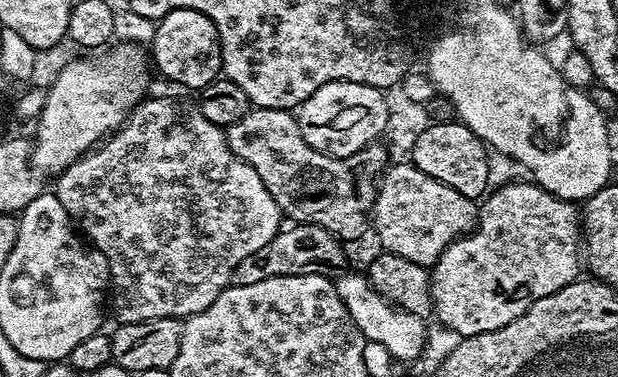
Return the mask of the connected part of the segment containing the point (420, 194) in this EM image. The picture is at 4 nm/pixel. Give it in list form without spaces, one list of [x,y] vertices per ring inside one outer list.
[[[394,162],[379,180],[377,199],[373,202],[371,212],[371,227],[381,238],[381,243],[386,252],[399,257],[407,257],[407,261],[415,261],[421,267],[429,269],[437,259],[447,250],[455,240],[462,235],[468,235],[473,230],[479,214],[479,207],[474,200],[463,197],[463,193],[455,193],[451,185],[443,185],[427,173],[423,173],[412,162]]]

